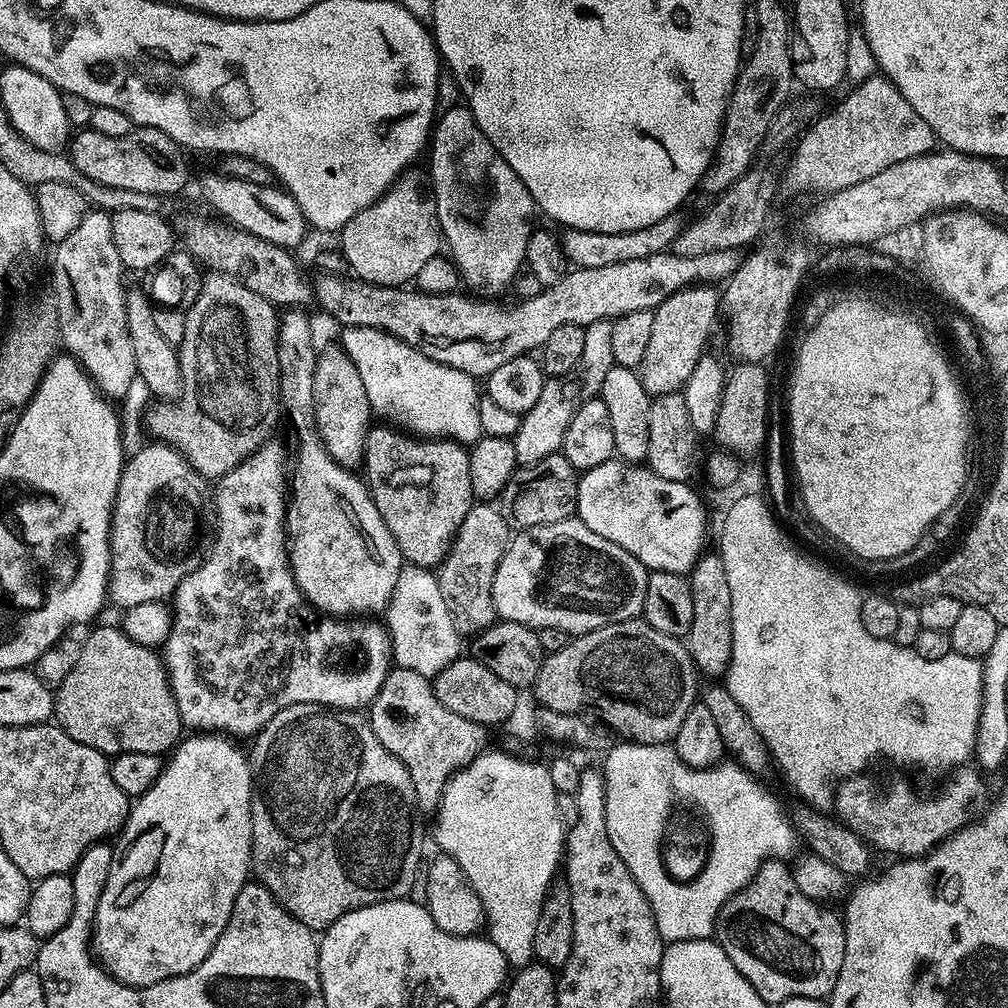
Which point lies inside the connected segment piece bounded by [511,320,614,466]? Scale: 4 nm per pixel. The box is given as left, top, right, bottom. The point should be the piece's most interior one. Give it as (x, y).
(541, 431)

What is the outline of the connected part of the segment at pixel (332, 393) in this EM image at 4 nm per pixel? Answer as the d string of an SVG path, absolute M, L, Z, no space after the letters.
M343 351L317 355L314 370L314 423L320 441L328 447L328 453L336 462L349 470L356 470L364 462L364 438L368 434L368 415L374 412L368 403L366 386L358 378L358 372Z

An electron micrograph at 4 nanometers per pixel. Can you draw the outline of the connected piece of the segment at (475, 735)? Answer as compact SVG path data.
M395 666L384 672L384 681L366 712L378 742L406 766L414 786L417 805L433 809L448 778L476 759L484 745L485 729L442 706L435 697L429 677Z

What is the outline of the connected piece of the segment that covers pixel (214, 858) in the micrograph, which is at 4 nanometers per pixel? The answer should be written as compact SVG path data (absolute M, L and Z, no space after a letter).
M188 734L171 749L166 763L161 767L159 775L128 809L128 815L119 829L120 844L128 848L115 857L114 863L108 868L108 877L104 883L102 894L94 902L94 915L90 921L90 944L98 957L99 963L121 984L130 988L145 988L151 984L162 982L171 976L181 976L194 970L210 954L214 942L226 930L228 920L234 910L234 902L242 886L249 879L252 863L252 802L254 799L254 773L249 757L224 734Z

